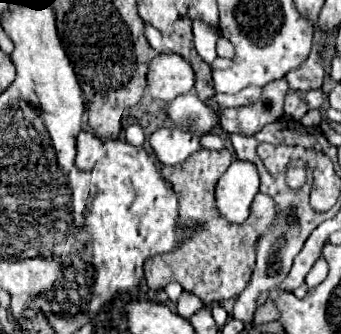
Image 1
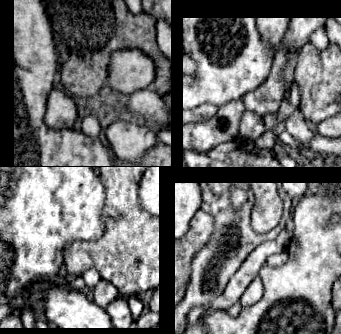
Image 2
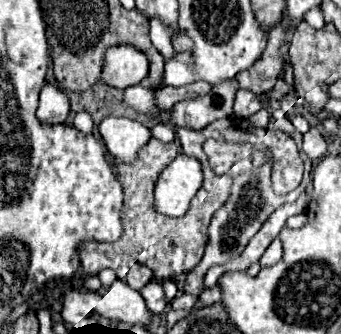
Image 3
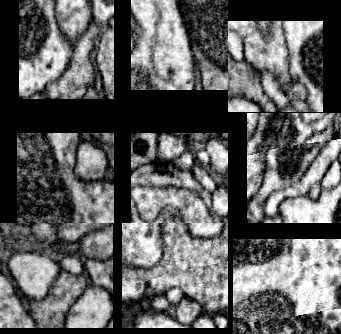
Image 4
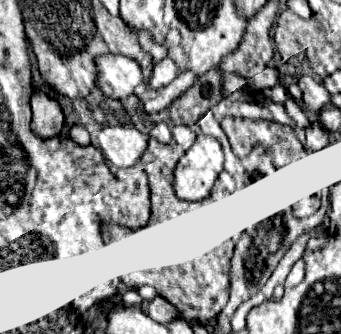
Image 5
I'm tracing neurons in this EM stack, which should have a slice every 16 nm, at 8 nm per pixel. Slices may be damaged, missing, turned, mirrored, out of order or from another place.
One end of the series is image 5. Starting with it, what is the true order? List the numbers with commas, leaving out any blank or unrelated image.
5, 4, 3, 2, 1

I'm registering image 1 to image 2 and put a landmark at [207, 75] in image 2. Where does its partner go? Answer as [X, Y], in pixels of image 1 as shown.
[248, 58]

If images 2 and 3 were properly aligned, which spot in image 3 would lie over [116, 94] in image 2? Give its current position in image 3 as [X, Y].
[109, 89]

